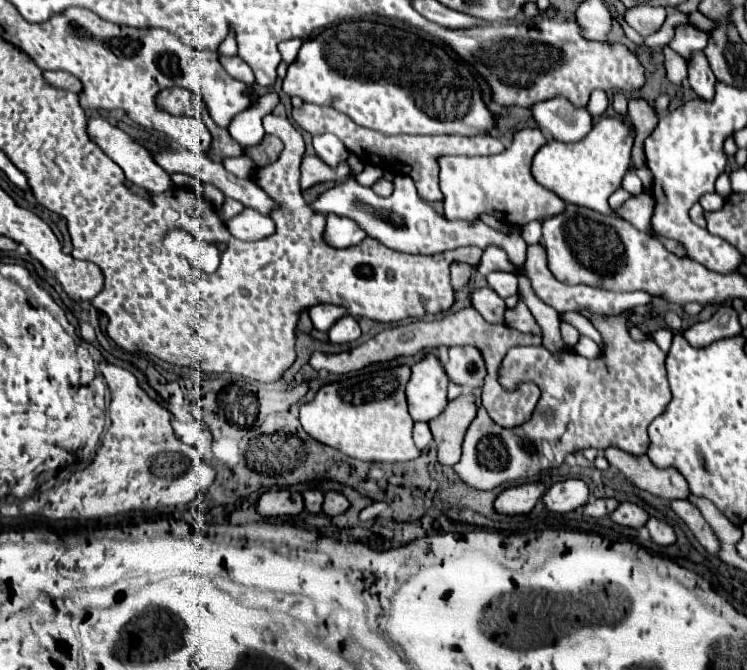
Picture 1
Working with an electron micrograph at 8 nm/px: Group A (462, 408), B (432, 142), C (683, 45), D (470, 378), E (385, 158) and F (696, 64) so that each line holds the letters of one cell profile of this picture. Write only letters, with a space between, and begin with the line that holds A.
A
B E
C
D
F

